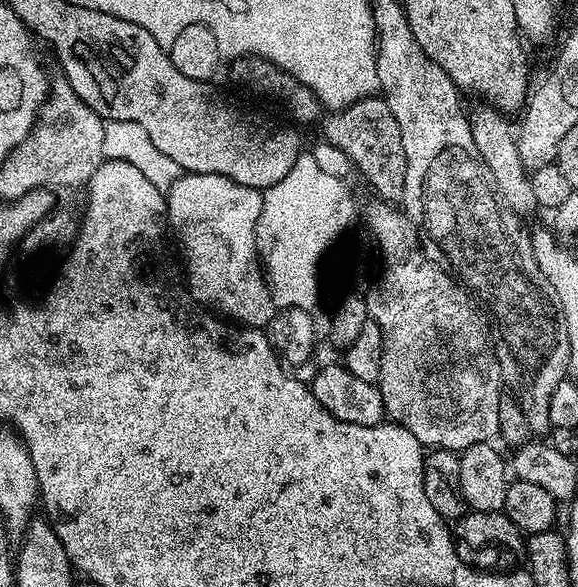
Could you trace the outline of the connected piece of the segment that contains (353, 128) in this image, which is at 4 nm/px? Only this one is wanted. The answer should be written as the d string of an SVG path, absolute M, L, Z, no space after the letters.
M369 96L327 115L324 122L324 138L332 146L337 146L354 165L370 185L376 189L375 197L385 202L399 201L404 190L402 167L404 149L400 143L400 129L390 104L383 96Z

